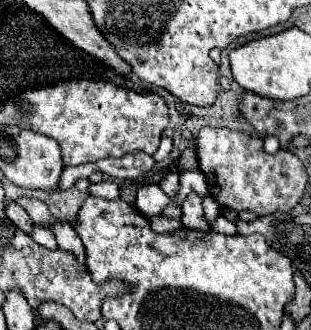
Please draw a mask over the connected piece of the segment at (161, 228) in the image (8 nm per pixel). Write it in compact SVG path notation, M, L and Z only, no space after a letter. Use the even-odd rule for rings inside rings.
M153 215L147 219L149 219L149 227L153 227L155 233L175 233L177 229L183 227L179 219L167 219L163 215Z

